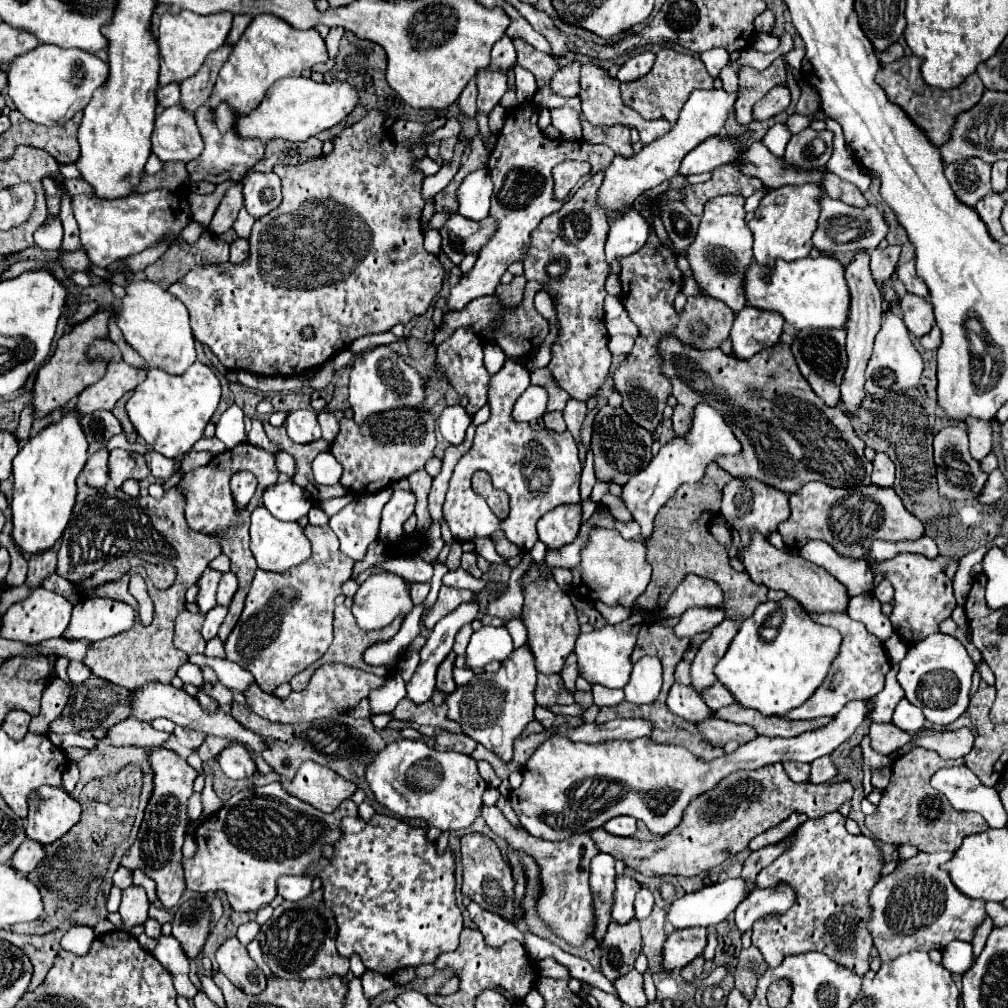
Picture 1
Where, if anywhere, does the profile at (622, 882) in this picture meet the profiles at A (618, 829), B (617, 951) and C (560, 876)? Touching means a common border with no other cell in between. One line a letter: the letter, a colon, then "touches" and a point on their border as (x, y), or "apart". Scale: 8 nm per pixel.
A: apart
B: touches (621, 923)
C: apart

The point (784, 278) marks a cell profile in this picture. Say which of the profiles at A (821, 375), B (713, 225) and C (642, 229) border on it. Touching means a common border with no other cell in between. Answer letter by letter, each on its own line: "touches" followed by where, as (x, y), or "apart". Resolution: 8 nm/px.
A: touches (820, 328)
B: touches (742, 282)
C: apart

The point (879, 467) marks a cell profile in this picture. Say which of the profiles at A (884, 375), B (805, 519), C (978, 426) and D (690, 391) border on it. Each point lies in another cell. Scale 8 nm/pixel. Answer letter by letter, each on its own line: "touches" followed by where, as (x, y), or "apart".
A: apart
B: touches (880, 486)
C: apart
D: touches (871, 472)

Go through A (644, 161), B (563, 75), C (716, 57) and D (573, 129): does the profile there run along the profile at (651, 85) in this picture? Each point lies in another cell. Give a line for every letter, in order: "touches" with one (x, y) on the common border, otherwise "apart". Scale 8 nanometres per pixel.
A: touches (687, 99)
B: apart
C: touches (705, 66)
D: apart

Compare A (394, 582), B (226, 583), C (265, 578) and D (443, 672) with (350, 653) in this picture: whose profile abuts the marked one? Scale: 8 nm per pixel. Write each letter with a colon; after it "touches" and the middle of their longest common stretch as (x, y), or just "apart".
A: touches (373, 629)
B: apart
C: touches (324, 652)
D: apart

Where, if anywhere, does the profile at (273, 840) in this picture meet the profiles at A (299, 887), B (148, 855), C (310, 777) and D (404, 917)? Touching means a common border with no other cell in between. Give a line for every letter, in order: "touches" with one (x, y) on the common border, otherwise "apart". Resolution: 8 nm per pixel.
A: touches (285, 875)
B: touches (183, 873)
C: touches (312, 806)
D: touches (339, 827)

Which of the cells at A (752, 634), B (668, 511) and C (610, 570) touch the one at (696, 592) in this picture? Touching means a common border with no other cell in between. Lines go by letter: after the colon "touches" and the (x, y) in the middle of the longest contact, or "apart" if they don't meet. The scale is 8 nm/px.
A: apart
B: touches (700, 577)
C: apart

